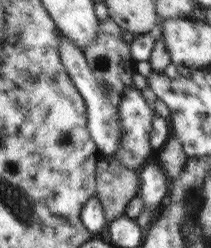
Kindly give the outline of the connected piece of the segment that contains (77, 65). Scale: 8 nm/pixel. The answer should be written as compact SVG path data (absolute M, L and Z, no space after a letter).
M60 34L58 52L68 76L71 78L71 81L84 100L87 108L87 127L92 140L97 144L101 155L115 154L119 149L121 137L117 108L110 103L110 100L104 93L102 85L95 77L95 73L88 67L84 52L80 50L79 46L76 46L67 36Z

